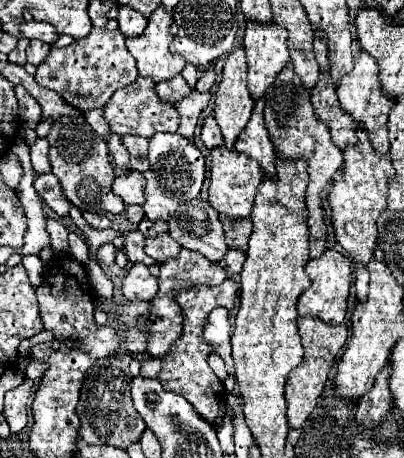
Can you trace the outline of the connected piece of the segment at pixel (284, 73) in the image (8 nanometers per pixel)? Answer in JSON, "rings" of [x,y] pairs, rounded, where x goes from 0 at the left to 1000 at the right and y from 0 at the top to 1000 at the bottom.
{"rings":[[[713,135],[683,166],[683,179],[673,179],[658,197],[658,236],[653,236],[653,258],[658,258],[658,279],[663,293],[678,306],[683,332],[698,345],[752,345],[762,354],[762,380],[767,380],[767,410],[762,410],[762,498],[767,498],[767,563],[787,563],[807,546],[807,489],[802,489],[802,459],[797,459],[797,428],[792,419],[822,397],[827,380],[847,362],[847,328],[822,310],[817,284],[802,266],[792,266],[777,249],[772,223],[767,223],[767,197],[748,183],[748,175],[733,166],[723,135]]]}

